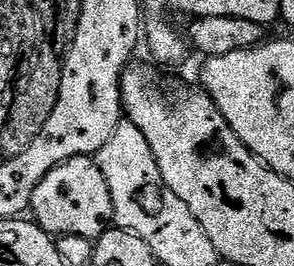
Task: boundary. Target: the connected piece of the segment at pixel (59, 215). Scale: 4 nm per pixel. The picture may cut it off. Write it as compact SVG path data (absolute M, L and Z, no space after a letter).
M89 156L72 158L60 162L54 170L47 172L33 193L31 218L52 236L79 236L90 240L100 238L114 225L114 220L111 191L107 188L107 180L103 180L103 172L99 172L96 161Z

